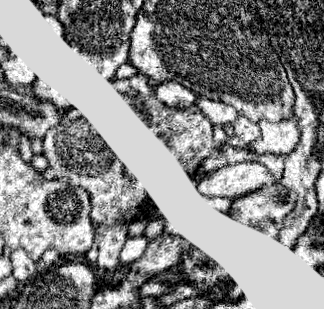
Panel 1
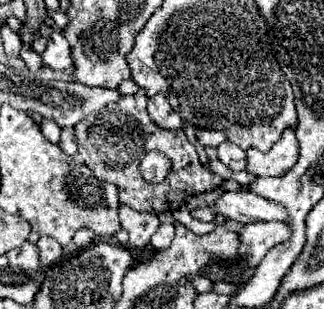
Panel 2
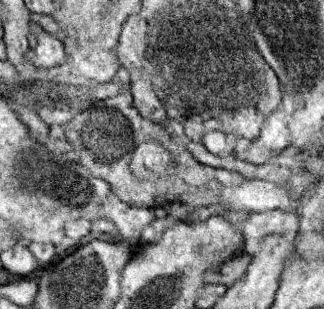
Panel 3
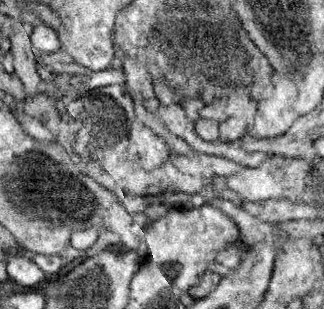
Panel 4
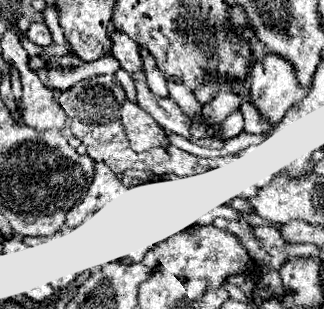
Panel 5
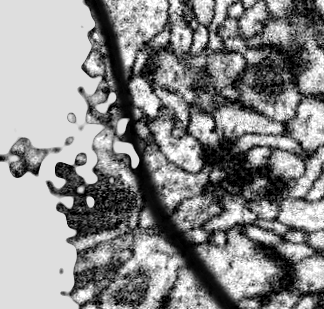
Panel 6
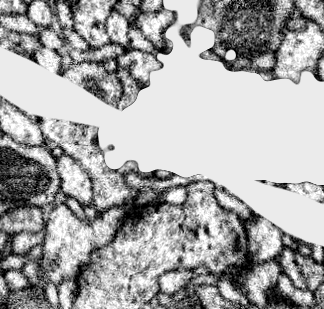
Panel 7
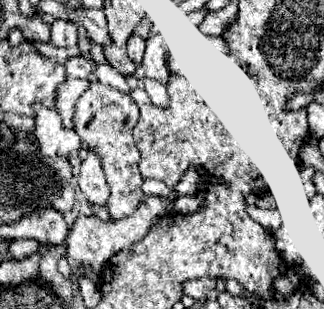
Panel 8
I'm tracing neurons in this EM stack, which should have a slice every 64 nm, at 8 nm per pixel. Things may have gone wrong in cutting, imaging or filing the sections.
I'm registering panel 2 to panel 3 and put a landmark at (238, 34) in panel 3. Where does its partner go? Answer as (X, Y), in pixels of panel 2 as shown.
(256, 45)

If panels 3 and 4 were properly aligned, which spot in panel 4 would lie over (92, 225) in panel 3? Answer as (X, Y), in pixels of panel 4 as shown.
(98, 237)

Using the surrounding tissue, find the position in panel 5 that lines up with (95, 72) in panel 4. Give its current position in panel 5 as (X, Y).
(87, 62)

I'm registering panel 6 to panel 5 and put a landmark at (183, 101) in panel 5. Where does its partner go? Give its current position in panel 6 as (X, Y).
(204, 139)

